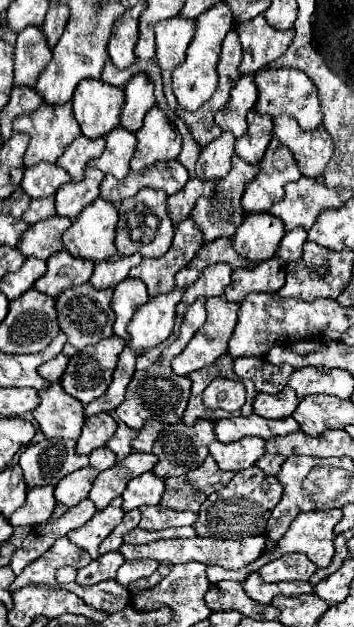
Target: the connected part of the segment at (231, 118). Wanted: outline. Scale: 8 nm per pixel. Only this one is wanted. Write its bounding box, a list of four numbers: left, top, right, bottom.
[215,75,257,137]

